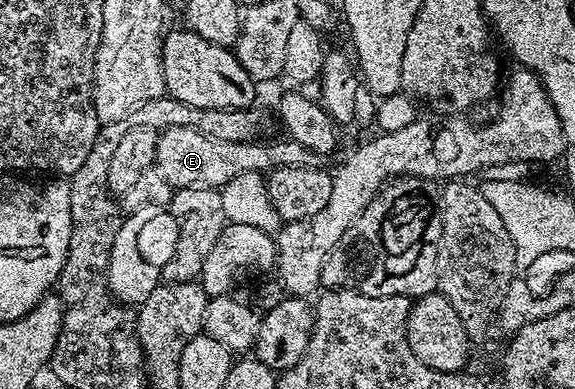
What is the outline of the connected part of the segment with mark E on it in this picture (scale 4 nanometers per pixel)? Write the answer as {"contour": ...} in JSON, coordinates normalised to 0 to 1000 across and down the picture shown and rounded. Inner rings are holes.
{"contour":[[[292,326],[277,339],[271,360],[268,429],[301,486],[315,481],[386,486],[400,465],[407,465],[407,455],[414,455],[424,442],[466,445],[483,429],[562,432],[565,427],[567,401],[560,393],[539,393],[539,383],[532,383],[532,373],[518,373],[518,362],[499,352],[487,355],[466,365],[409,368],[407,362],[379,362],[372,352],[344,342],[337,332]]]}

